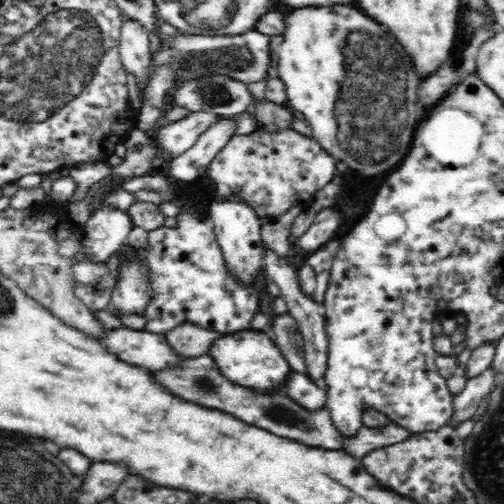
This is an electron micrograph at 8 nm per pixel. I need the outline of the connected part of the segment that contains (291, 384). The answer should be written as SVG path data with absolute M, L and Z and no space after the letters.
M291 370L285 378L287 395L308 410L321 409L326 404L326 391L308 375Z

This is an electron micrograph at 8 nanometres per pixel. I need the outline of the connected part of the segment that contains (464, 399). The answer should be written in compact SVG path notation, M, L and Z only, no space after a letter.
M490 365L478 376L469 378L460 393L453 394L452 403L454 403L455 412L448 425L458 428L462 422L474 418L480 402L487 399L494 389L497 375L494 367Z

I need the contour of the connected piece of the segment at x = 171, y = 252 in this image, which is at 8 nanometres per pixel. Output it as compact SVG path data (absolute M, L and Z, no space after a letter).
M182 210L177 217L176 228L162 225L148 231L148 242L150 242L148 248L136 248L138 260L144 262L143 276L150 288L149 302L145 304L145 310L140 314L146 320L145 330L156 334L167 333L183 322L192 322L200 328L226 335L250 328L252 318L259 312L261 294L258 288L236 282L231 268L227 266L215 230L206 224L206 220L202 222Z

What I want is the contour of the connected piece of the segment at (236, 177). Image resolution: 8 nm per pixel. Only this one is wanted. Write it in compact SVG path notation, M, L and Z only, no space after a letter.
M284 128L272 133L234 134L208 168L216 186L236 191L266 221L286 214L290 208L310 200L325 184L337 180L336 164L316 140Z

